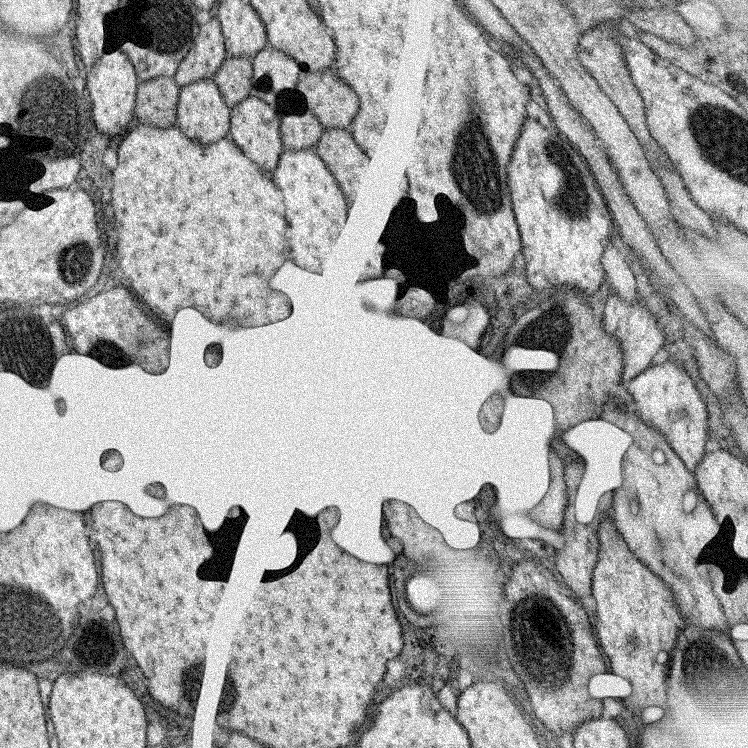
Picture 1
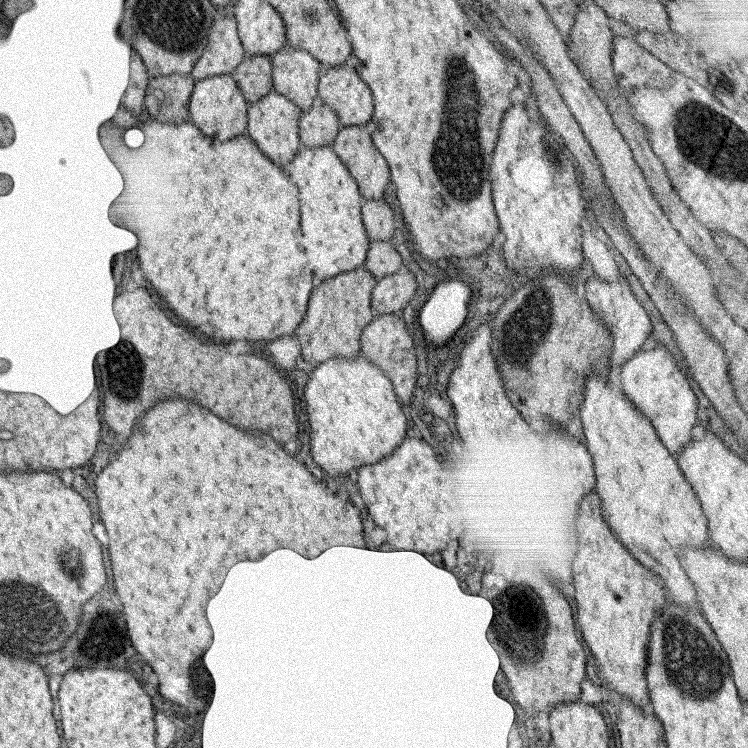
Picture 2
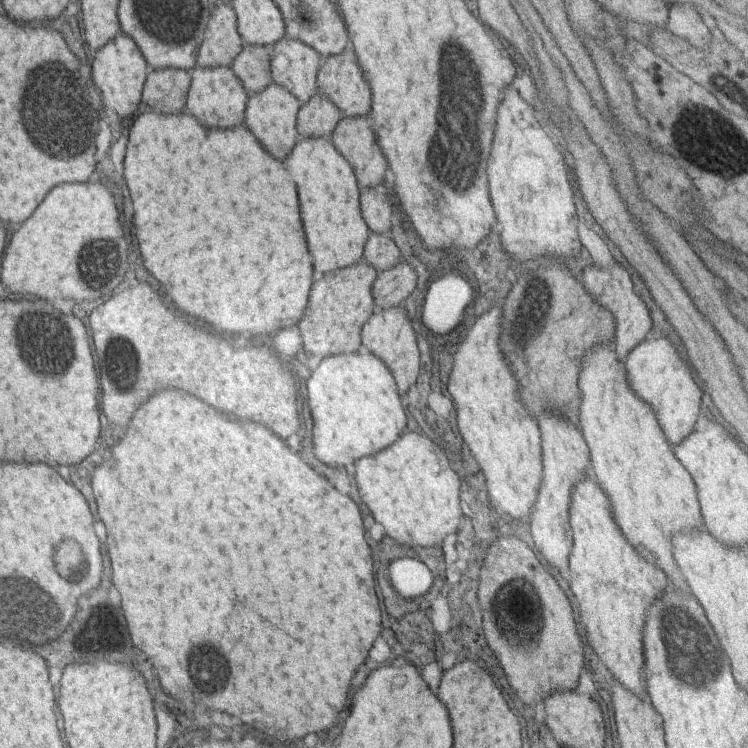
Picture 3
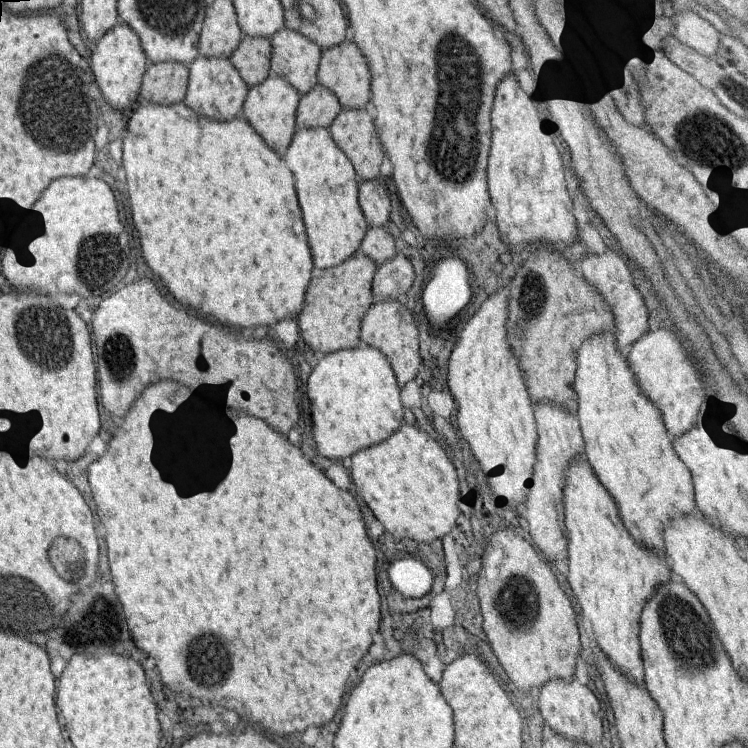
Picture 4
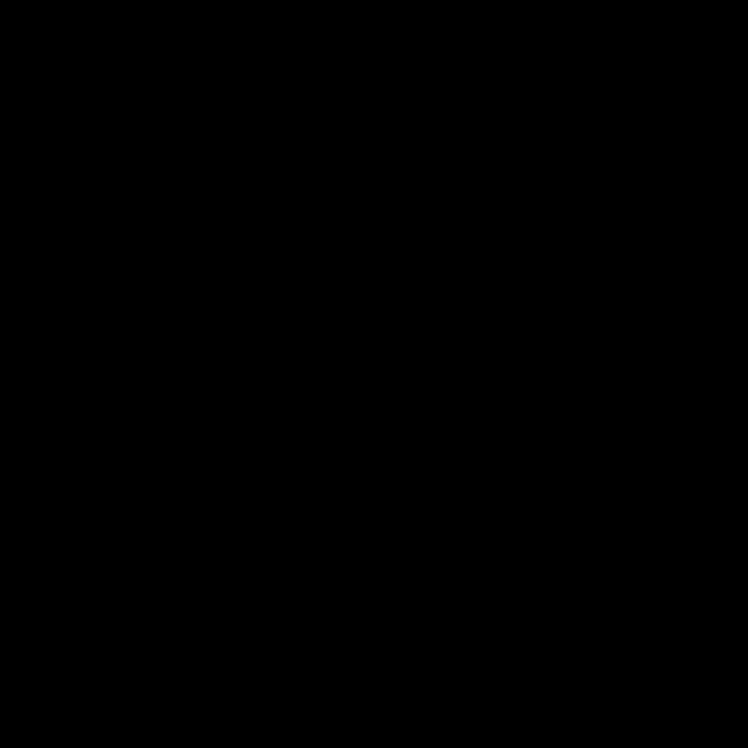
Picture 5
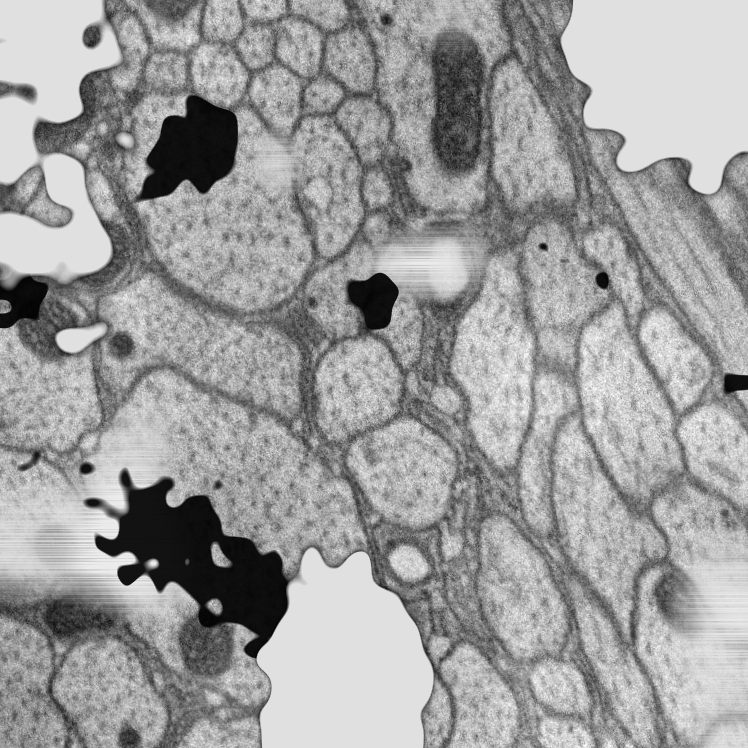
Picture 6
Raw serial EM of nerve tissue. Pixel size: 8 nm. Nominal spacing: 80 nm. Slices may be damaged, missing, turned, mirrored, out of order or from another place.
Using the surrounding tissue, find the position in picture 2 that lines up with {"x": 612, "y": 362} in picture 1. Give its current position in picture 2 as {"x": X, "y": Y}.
{"x": 598, "y": 358}

